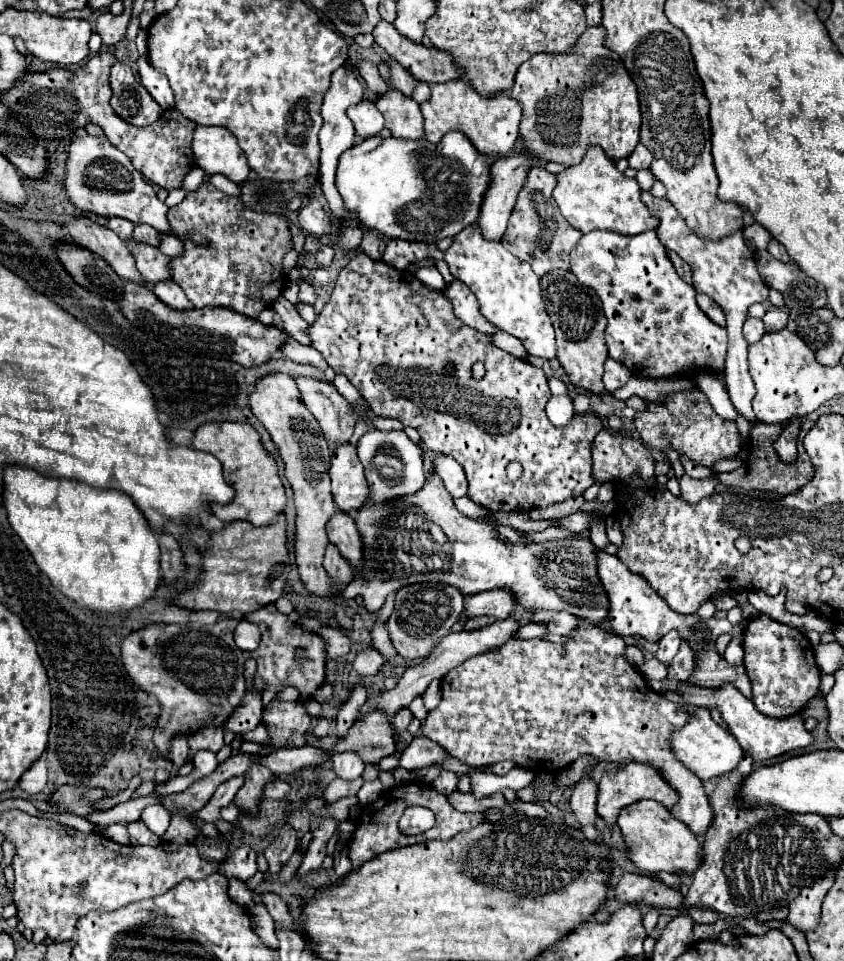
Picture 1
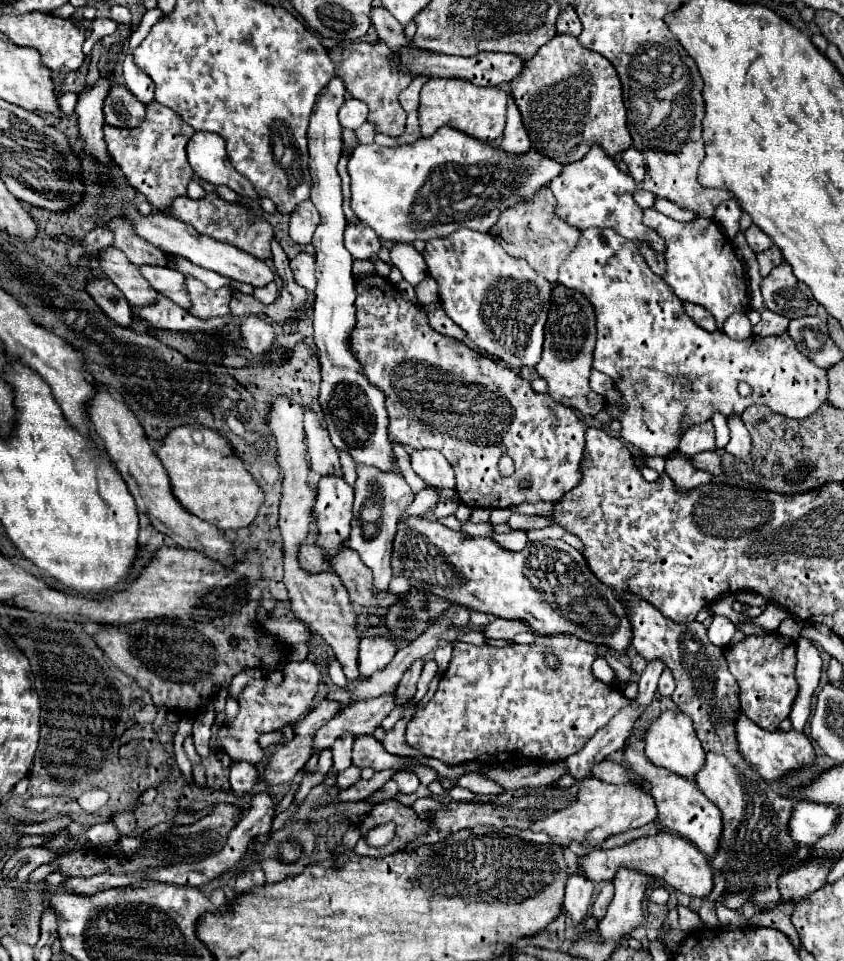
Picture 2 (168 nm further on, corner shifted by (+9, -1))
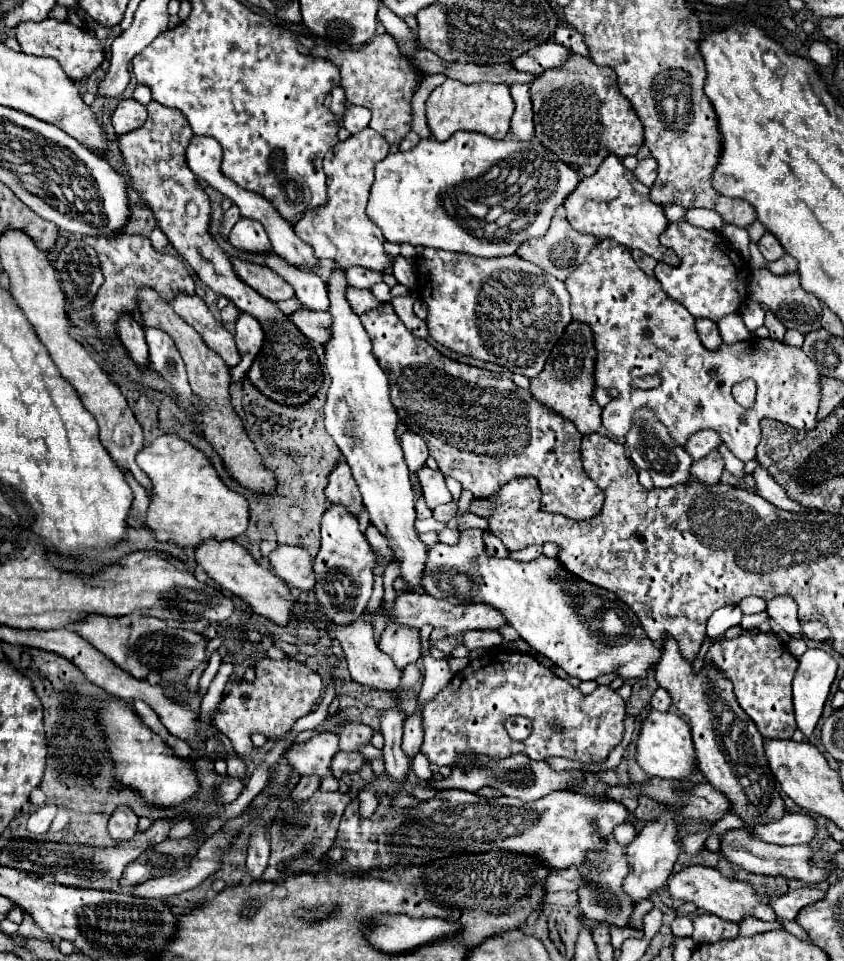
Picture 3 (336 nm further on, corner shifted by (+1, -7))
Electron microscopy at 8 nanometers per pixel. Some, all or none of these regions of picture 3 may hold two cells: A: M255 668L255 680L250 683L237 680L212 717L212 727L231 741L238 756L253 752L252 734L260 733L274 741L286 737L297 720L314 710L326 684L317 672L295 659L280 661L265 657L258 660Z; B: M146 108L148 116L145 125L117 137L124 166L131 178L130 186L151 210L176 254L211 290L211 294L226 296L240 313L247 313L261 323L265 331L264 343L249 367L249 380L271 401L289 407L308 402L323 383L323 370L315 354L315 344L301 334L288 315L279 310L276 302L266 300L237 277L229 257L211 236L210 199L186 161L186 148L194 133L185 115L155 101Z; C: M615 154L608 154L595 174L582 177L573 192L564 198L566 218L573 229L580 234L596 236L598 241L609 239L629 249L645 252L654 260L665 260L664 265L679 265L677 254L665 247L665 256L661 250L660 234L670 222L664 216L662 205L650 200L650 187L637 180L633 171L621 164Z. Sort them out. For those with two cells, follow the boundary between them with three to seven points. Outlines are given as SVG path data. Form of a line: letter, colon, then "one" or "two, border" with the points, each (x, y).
A: one
B: one
C: one

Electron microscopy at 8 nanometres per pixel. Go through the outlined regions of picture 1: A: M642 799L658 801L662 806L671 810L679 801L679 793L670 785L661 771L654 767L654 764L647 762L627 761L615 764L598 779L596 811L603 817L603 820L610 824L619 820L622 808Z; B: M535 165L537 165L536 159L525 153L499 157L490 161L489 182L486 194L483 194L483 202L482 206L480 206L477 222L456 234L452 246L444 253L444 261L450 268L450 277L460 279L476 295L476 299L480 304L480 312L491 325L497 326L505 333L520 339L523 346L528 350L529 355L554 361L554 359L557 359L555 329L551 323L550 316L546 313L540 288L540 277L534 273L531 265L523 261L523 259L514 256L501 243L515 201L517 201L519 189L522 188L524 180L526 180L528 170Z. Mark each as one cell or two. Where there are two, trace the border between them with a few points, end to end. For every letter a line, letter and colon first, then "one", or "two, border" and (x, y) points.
A: one
B: two, border (476, 222), (481, 234), (487, 240), (498, 240), (500, 242)

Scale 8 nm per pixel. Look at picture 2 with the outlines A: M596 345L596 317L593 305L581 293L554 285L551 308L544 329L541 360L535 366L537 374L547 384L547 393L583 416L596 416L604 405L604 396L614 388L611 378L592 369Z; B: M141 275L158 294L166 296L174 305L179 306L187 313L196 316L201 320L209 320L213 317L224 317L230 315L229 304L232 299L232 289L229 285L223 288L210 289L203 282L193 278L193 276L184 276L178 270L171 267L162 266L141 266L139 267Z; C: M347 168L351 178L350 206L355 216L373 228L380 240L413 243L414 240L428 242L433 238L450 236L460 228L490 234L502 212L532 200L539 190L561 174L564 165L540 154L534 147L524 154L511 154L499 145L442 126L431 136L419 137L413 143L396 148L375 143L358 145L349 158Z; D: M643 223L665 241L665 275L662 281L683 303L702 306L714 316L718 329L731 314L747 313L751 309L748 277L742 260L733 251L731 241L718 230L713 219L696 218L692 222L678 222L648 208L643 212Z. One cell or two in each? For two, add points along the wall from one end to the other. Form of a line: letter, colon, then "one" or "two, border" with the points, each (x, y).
A: two, border (592, 369), (589, 372), (588, 385), (603, 397)
B: two, border (186, 277), (184, 283), (190, 297), (190, 312)
C: one
D: one

